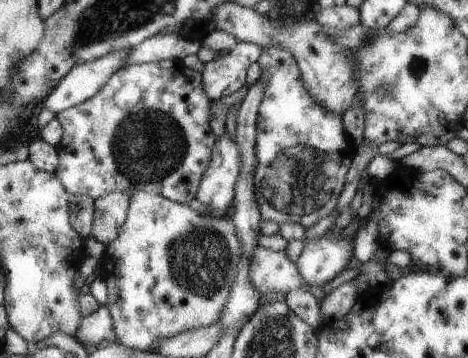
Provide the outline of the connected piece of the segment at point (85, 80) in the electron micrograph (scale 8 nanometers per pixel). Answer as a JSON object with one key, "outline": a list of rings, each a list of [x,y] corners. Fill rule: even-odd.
{"outline":[[[121,49],[75,65],[42,100],[43,108],[57,114],[90,99],[117,69],[125,65],[128,51]]]}

